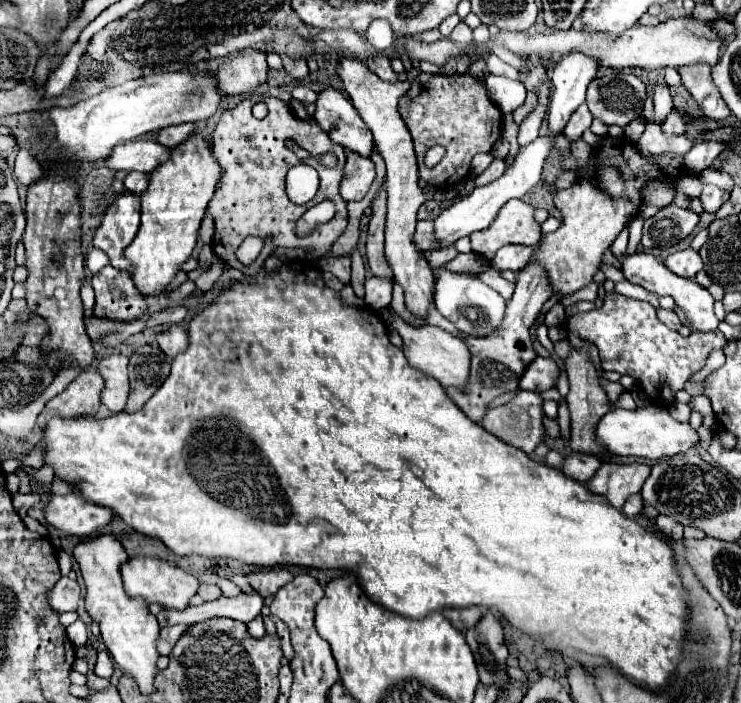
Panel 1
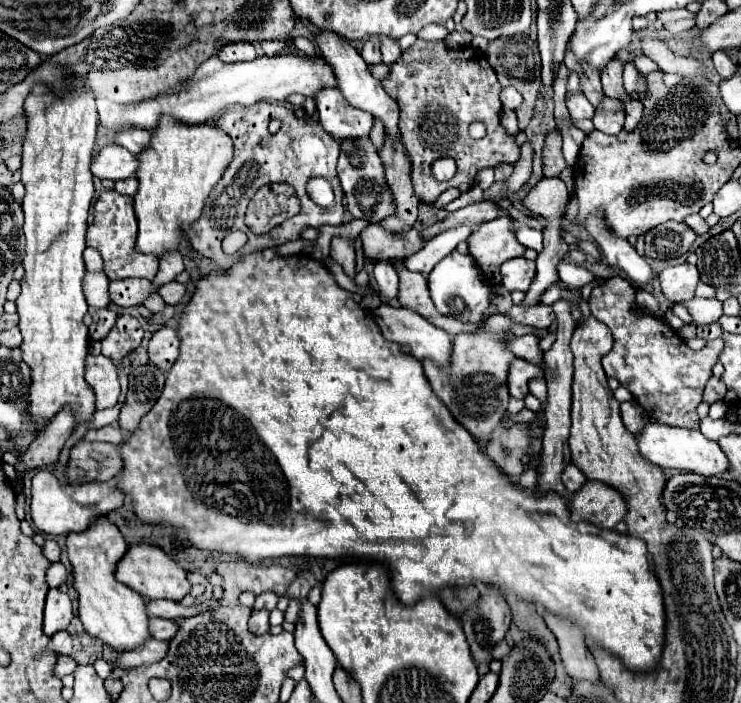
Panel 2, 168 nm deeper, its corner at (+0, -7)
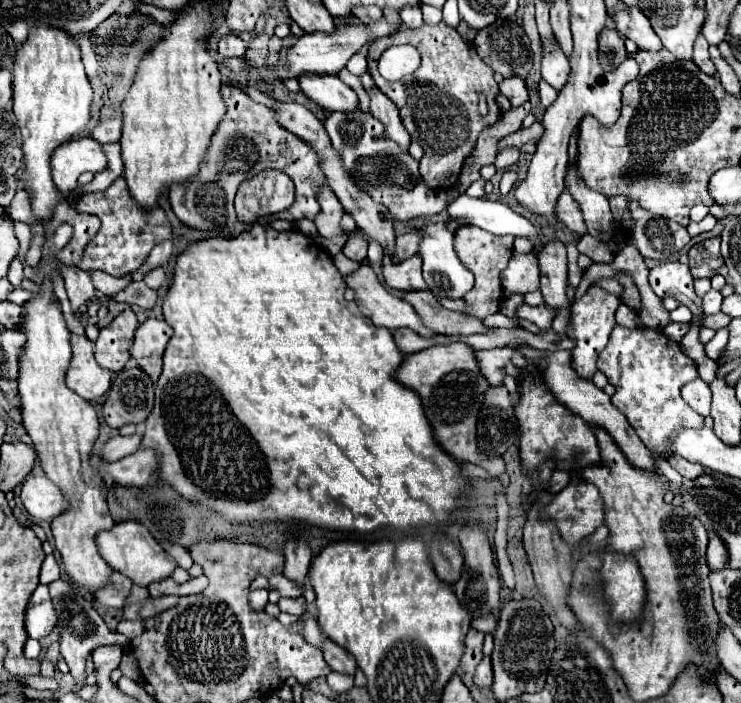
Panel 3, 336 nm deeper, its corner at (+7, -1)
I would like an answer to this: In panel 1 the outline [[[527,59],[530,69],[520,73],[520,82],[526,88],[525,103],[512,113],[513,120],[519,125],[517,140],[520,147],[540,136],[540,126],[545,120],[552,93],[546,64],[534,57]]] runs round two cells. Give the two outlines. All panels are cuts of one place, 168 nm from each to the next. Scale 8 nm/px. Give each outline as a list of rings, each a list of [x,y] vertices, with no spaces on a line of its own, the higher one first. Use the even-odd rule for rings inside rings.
[[[528,57],[527,59],[530,61],[530,69],[528,72],[520,73],[520,82],[526,88],[525,103],[512,113],[512,118],[517,125],[521,125],[521,122],[527,119],[529,113],[533,112],[534,107],[537,107],[541,87],[549,78],[549,70],[547,70],[546,64],[538,59],[535,60],[534,57]]]
[[[548,79],[542,85],[539,92],[537,107],[534,107],[533,112],[529,113],[527,119],[523,120],[521,125],[519,125],[517,140],[520,147],[533,142],[533,140],[540,136],[540,126],[542,126],[545,120],[551,93],[552,83]]]

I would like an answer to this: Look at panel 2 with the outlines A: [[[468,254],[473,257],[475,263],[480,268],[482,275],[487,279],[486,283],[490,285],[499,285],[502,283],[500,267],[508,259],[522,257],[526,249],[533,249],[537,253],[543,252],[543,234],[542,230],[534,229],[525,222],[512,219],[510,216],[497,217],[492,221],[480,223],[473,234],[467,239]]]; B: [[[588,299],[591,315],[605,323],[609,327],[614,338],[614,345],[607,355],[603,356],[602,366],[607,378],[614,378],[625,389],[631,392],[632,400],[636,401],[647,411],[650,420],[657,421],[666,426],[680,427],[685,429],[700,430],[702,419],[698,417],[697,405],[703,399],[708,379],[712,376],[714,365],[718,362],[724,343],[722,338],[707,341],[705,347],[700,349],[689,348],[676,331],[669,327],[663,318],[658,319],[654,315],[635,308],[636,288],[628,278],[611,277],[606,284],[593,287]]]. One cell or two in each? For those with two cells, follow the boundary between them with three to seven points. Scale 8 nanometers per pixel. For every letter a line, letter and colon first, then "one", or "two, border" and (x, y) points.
A: two, border (512, 219), (511, 229), (514, 237), (526, 248)
B: one

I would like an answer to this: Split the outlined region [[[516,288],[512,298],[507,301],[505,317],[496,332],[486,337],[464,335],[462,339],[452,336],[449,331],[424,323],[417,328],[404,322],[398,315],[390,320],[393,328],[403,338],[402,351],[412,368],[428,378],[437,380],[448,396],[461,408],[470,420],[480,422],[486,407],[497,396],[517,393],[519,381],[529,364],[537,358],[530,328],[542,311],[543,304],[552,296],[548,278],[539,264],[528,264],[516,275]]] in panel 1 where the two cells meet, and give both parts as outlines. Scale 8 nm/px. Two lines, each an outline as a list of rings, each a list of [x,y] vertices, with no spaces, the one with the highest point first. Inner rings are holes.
[[[539,264],[526,265],[524,270],[518,271],[516,277],[515,292],[507,301],[505,317],[500,328],[486,337],[463,336],[471,355],[469,387],[464,393],[456,388],[448,388],[446,391],[453,403],[457,404],[470,420],[480,422],[484,418],[486,407],[497,396],[517,393],[521,376],[537,358],[529,330],[540,316],[543,304],[552,297],[552,288]]]
[[[398,315],[392,317],[389,327],[396,330],[403,338],[403,355],[412,368],[425,374],[428,378],[437,380],[443,389],[456,388],[463,393],[466,392],[469,387],[471,355],[463,338],[456,338],[449,331],[426,322],[416,328],[404,322]]]

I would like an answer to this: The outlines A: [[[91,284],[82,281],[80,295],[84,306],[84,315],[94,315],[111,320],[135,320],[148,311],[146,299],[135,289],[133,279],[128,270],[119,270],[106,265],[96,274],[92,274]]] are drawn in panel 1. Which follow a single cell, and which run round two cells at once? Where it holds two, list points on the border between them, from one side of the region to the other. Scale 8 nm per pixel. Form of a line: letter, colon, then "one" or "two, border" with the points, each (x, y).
A: two, border (91, 284), (94, 296), (94, 304), (91, 308), (93, 314)

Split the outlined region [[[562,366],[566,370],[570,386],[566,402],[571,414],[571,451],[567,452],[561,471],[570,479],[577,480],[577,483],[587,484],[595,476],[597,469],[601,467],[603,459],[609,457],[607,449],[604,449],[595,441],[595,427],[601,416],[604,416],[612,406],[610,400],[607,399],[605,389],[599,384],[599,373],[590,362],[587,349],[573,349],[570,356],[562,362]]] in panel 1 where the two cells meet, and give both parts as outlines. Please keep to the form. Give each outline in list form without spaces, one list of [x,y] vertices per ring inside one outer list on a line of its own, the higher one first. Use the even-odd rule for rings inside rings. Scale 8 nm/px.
[[[573,349],[570,356],[562,362],[562,366],[566,370],[570,386],[566,399],[571,414],[570,450],[574,453],[593,454],[607,459],[609,457],[607,449],[604,449],[595,441],[597,421],[612,408],[610,400],[607,399],[605,389],[599,384],[599,373],[592,362],[590,362],[587,349]]]
[[[567,452],[561,471],[577,483],[587,484],[601,467],[604,458],[593,454]]]

